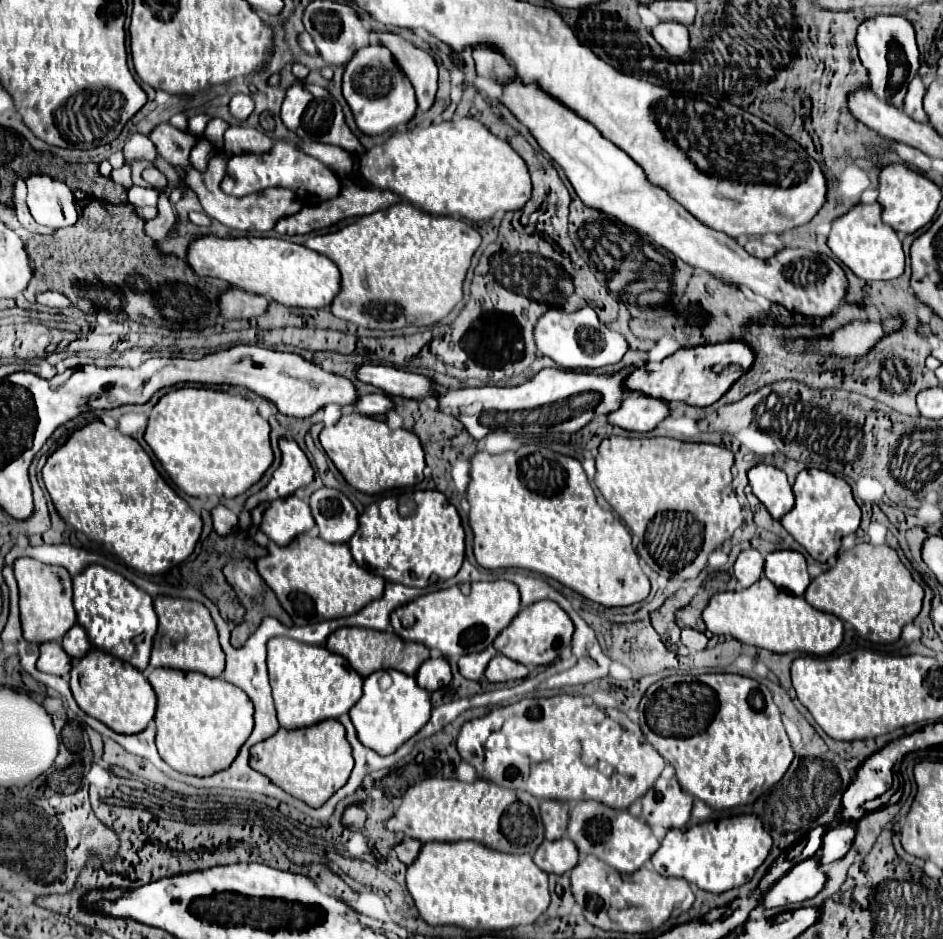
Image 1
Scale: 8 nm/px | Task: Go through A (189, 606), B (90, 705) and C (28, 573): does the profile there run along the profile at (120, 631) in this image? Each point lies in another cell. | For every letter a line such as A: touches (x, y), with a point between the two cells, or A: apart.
A: touches (155, 631)
B: touches (118, 658)
C: touches (72, 600)

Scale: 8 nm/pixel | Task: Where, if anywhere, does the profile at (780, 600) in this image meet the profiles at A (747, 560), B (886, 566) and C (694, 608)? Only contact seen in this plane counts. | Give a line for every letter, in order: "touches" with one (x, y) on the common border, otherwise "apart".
A: touches (751, 585)
B: touches (823, 610)
C: touches (701, 615)

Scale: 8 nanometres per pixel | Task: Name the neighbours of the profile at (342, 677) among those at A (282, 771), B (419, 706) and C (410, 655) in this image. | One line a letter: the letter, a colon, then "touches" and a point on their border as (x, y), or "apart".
A: touches (309, 725)
B: touches (359, 697)
C: touches (345, 658)

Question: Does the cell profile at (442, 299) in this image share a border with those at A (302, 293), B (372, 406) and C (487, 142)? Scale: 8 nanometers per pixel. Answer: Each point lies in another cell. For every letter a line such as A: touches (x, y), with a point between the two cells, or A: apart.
A: touches (334, 265)
B: apart
C: touches (434, 214)

